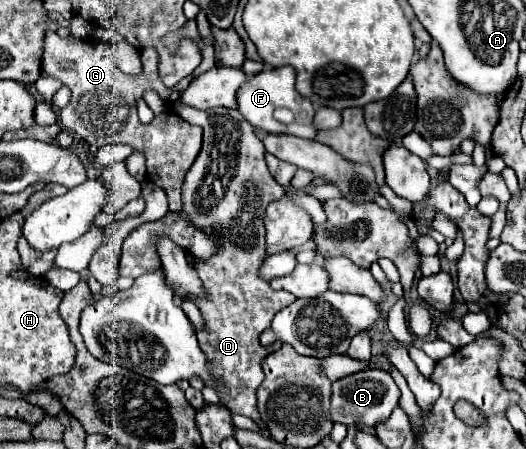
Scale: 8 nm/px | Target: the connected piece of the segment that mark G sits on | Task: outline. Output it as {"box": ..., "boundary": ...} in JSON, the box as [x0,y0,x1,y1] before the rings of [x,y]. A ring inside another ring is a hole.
{"box":[43,32,215,212],"boundary":[[[47,32],[45,52],[43,52],[43,72],[59,78],[73,92],[69,104],[61,108],[61,114],[59,114],[63,128],[79,134],[85,142],[93,146],[107,146],[113,142],[121,142],[121,144],[133,146],[133,150],[143,150],[147,156],[147,178],[165,190],[169,198],[169,210],[173,212],[179,212],[183,208],[181,186],[189,166],[195,162],[195,158],[201,152],[203,130],[199,126],[185,122],[181,116],[173,112],[155,116],[151,124],[141,124],[137,118],[137,100],[143,98],[145,90],[155,90],[163,102],[175,102],[179,98],[179,92],[183,92],[195,76],[215,66],[214,47],[202,43],[201,38],[197,34],[194,35],[193,42],[197,46],[200,42],[201,63],[189,78],[175,84],[173,88],[167,88],[163,81],[159,80],[157,52],[153,48],[141,50],[143,70],[139,76],[123,74],[113,58],[113,46],[105,42],[71,40],[71,38],[61,38],[55,32]],[[69,60],[73,62],[73,70],[61,70],[59,62],[69,62]]]}

